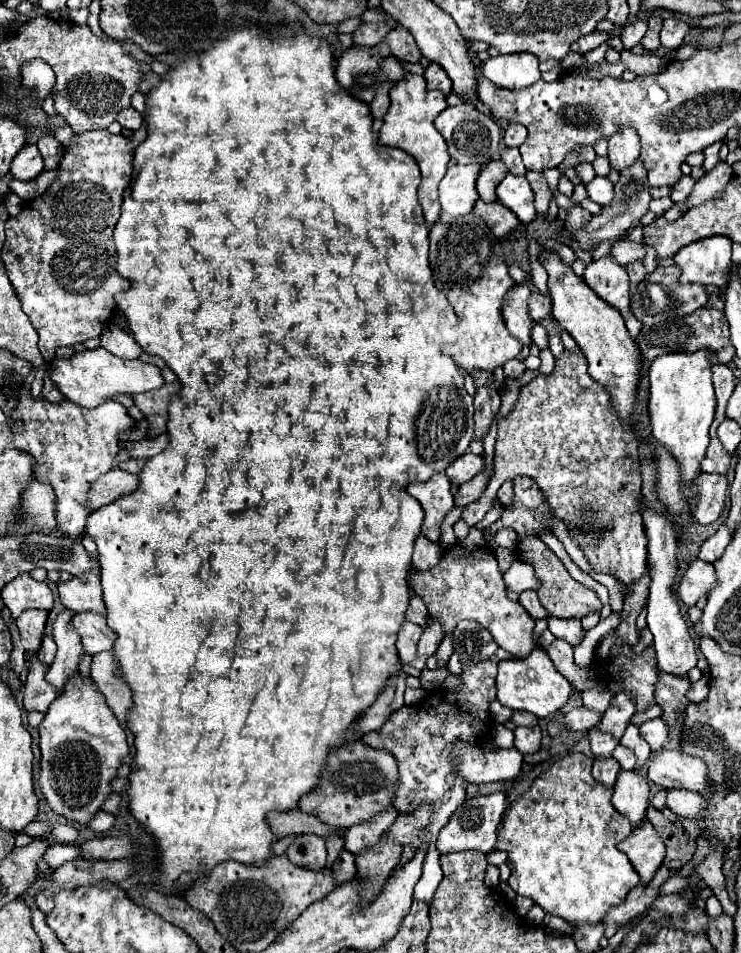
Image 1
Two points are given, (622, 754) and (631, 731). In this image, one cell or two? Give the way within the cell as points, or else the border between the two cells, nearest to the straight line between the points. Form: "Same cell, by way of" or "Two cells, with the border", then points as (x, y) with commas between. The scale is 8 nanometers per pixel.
Two cells, with the border (619, 743), (622, 744), (622, 746), (626, 746), (626, 748), (629, 748), (635, 754), (636, 763), (634, 766), (634, 770)

